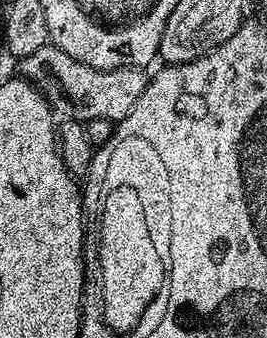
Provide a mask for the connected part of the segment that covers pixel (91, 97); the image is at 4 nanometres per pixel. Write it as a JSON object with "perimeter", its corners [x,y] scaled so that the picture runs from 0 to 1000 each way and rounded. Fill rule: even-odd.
{"perimeter":[[[199,133],[135,145],[135,157],[105,157],[105,169],[75,178],[75,198],[79,231],[101,234],[232,352],[277,352],[311,370],[348,352],[401,352],[438,367],[446,352],[479,346],[479,334],[517,314],[524,275],[539,275],[554,243],[536,201],[453,198],[363,210],[285,180],[285,169],[255,169],[240,145]]]}

